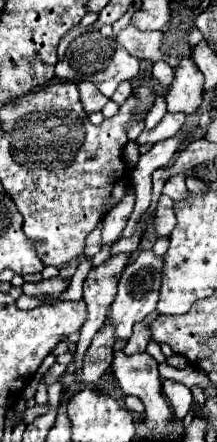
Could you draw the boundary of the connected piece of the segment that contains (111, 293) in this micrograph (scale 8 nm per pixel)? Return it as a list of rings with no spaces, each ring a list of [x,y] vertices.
[[[128,253],[114,255],[100,267],[92,269],[84,281],[84,303],[86,303],[88,319],[82,325],[80,339],[76,343],[76,355],[74,355],[76,371],[80,371],[80,361],[84,361],[84,353],[88,349],[94,333],[102,327],[104,319],[108,317],[110,303],[116,297],[118,279],[122,275],[122,269],[128,265],[128,261],[130,261]]]

